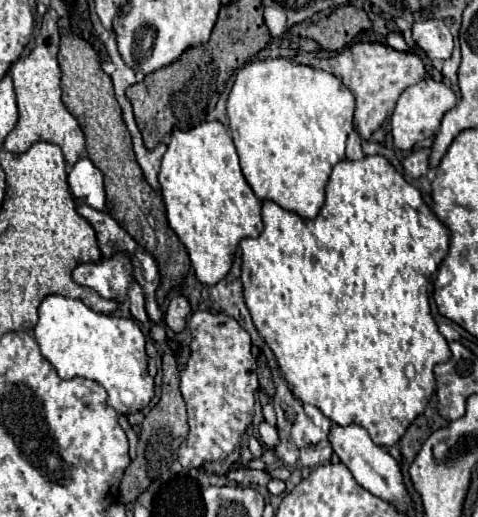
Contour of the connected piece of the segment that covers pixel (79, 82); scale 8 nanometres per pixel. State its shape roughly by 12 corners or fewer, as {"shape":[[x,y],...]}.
{"shape":[[61,20],[61,90],[107,212],[171,290],[189,256],[147,184],[111,78]]}

